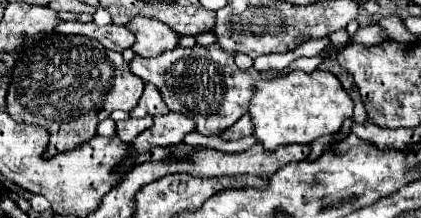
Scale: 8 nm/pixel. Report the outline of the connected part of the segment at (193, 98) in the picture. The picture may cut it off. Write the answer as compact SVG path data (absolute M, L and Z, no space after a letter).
M218 44L194 46L194 48L174 48L154 58L134 56L130 62L130 72L150 82L162 94L162 100L172 112L180 112L196 122L196 130L204 136L218 136L218 132L230 128L246 114L246 104L252 96L254 82L262 78L276 78L282 74L264 74L256 68L240 70L232 56L226 56Z

